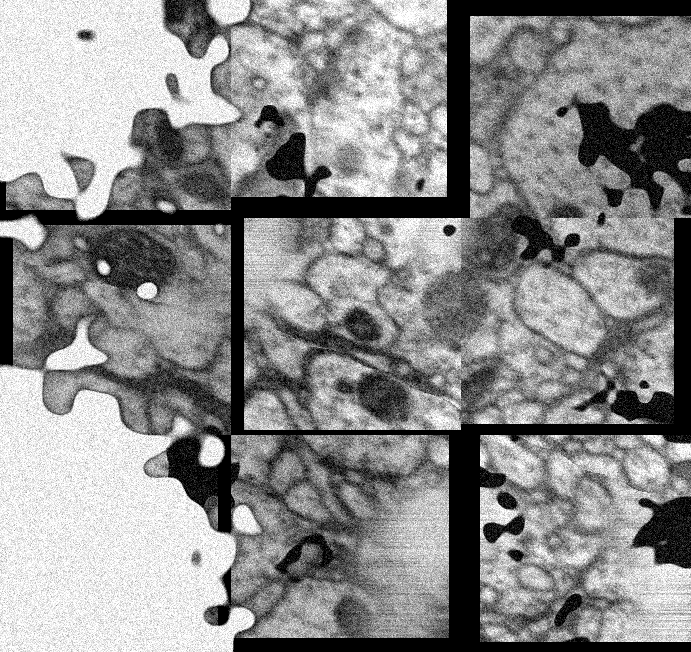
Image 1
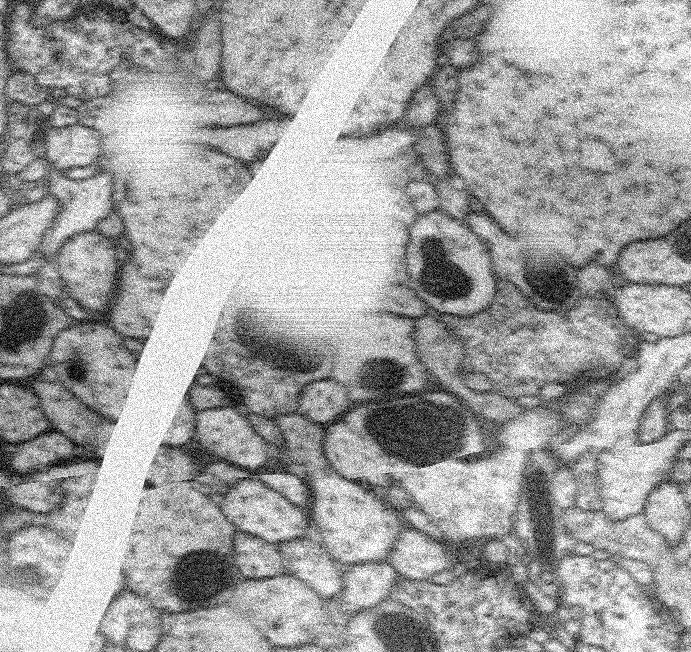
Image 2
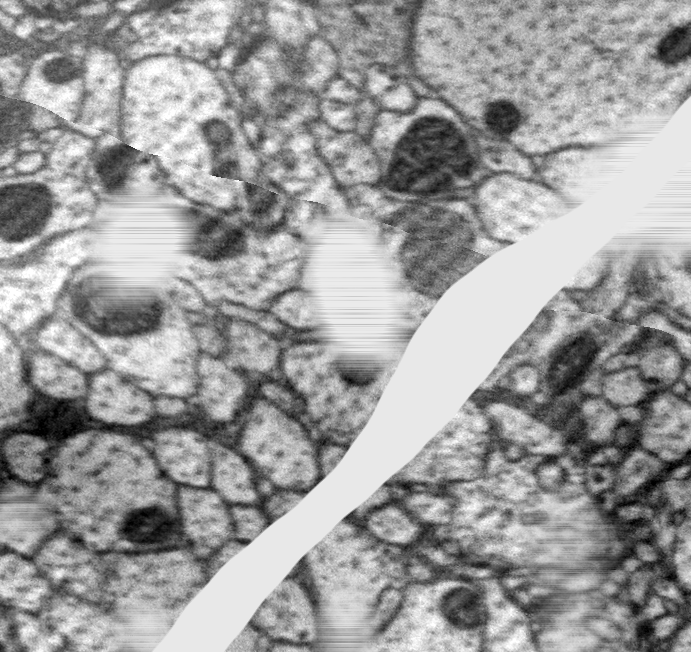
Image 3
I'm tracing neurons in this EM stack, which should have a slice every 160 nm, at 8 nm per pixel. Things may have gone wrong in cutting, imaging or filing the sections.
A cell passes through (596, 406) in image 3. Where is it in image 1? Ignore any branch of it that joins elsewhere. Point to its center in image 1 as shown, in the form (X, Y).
(565, 468)

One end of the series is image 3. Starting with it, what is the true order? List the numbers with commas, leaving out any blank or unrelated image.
3, 1, 2

